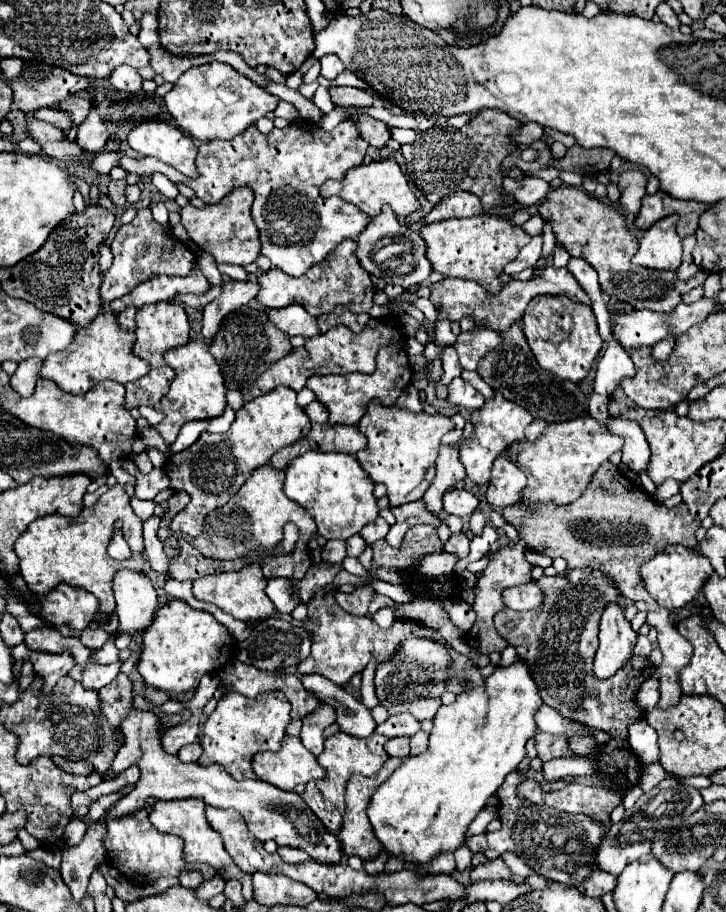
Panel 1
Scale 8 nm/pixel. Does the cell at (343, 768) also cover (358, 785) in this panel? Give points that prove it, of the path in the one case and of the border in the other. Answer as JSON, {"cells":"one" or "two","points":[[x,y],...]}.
{"cells":"two","points":[[337,834],[342,826],[342,817],[345,813],[345,790],[350,777],[355,774],[362,774],[368,777],[376,776],[389,758]]}

